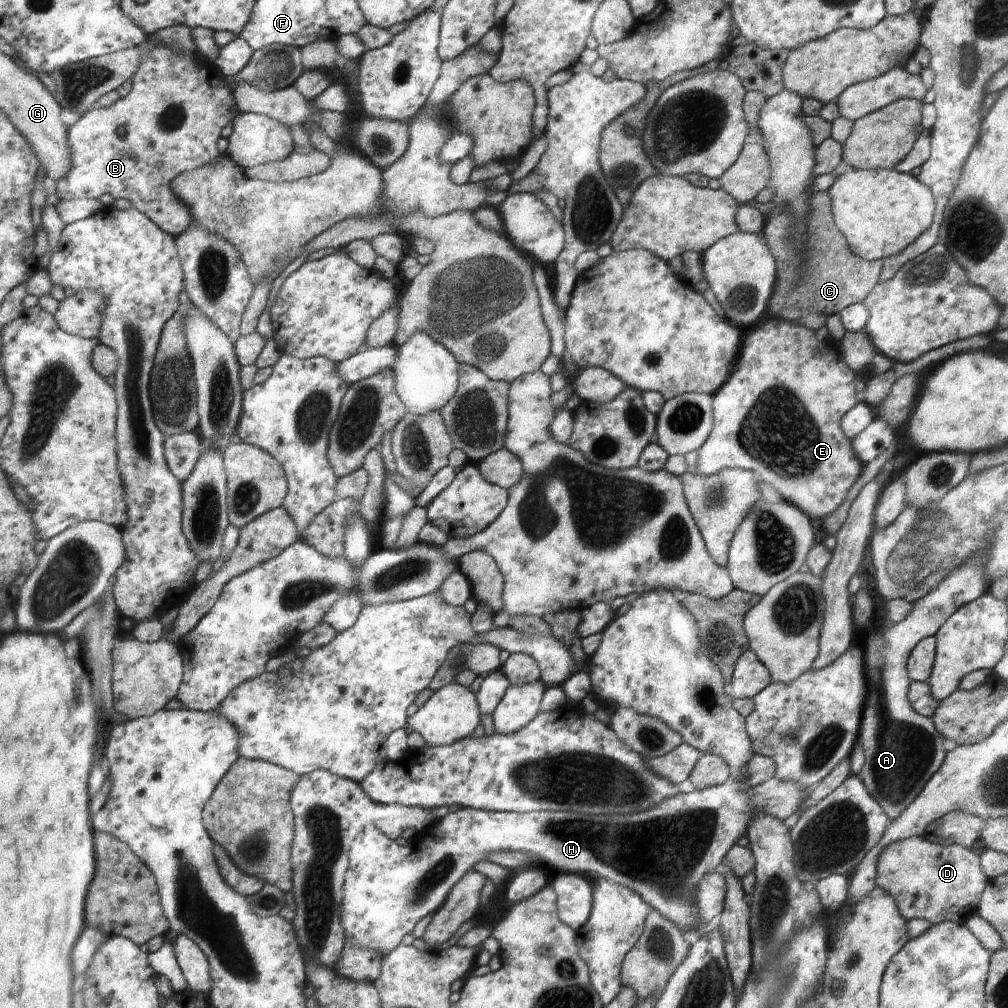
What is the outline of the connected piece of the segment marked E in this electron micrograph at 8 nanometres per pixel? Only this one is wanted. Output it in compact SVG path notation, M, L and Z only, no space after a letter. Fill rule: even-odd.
M773 317L766 318L768 322L760 328L756 328L752 334L748 334L747 340L744 340L744 345L741 345L738 360L732 368L731 376L727 383L717 391L713 398L713 428L708 436L708 439L698 450L698 462L693 469L698 475L708 477L716 475L718 472L724 471L726 468L738 468L743 470L754 470L762 476L764 482L770 482L788 502L796 504L798 508L804 508L804 512L808 512L808 516L812 518L824 518L830 512L834 512L840 506L840 502L846 498L848 488L856 482L856 478L862 472L862 466L858 462L858 457L850 446L850 440L846 438L846 434L842 434L840 430L840 418L847 415L852 408L856 407L856 376L850 368L844 364L844 360L836 354L834 346L830 346L830 340L818 342L816 332L810 330L808 336L808 328L803 325L792 324L790 321Z

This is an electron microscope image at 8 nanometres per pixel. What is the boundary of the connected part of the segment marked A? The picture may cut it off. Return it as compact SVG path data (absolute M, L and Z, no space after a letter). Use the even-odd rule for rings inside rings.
M979 549L968 557L958 567L955 567L939 584L932 589L927 596L911 602L911 612L898 623L882 622L874 634L864 641L867 666L867 695L864 708L863 729L860 732L861 742L864 747L866 762L862 766L859 776L863 784L868 784L872 792L876 792L876 801L882 808L888 808L892 812L892 819L896 819L923 791L923 788L931 781L946 760L947 753L944 750L942 734L935 728L935 722L931 717L921 716L912 708L907 700L910 691L910 676L907 673L907 664L914 649L921 641L936 636L939 629L961 607L979 599L988 591L986 578L984 578L984 564L986 564L986 549Z

